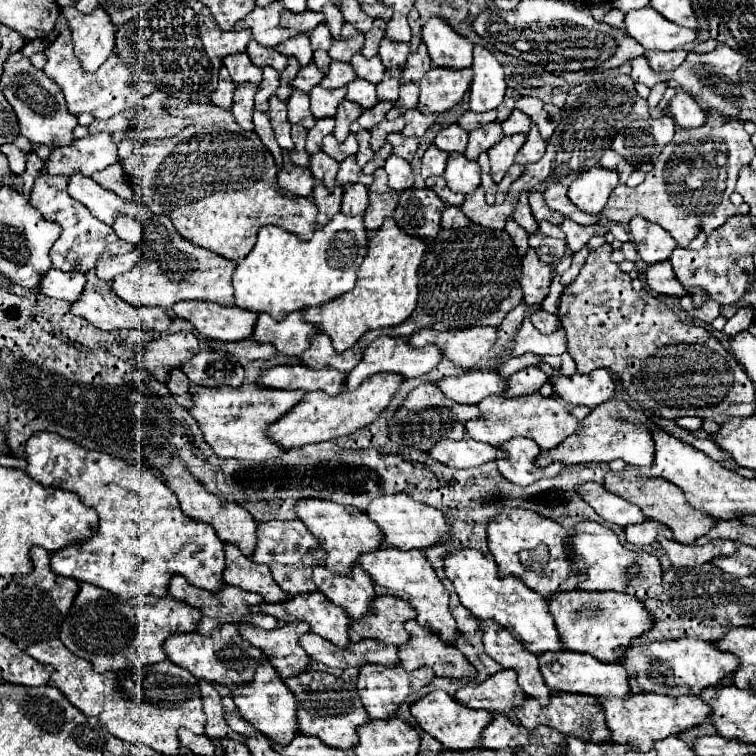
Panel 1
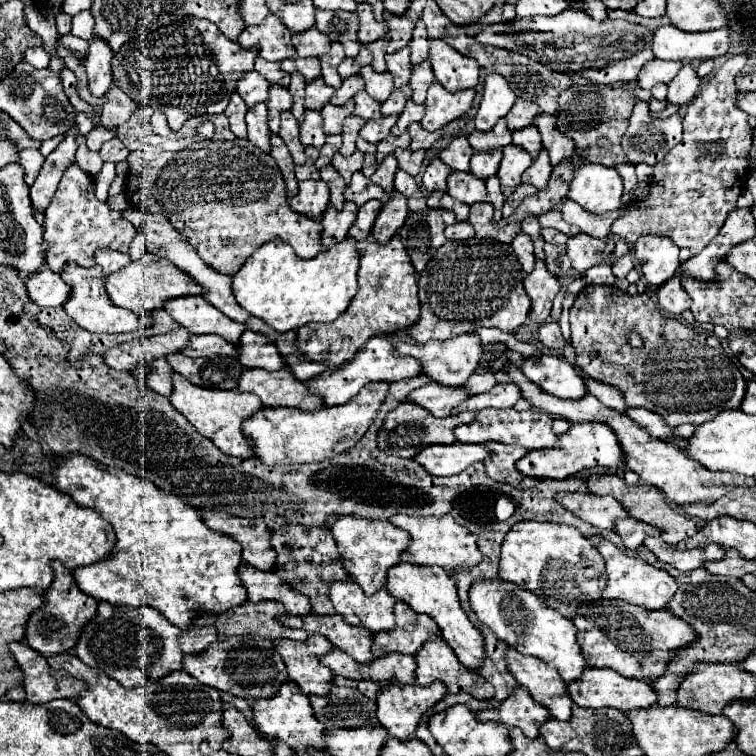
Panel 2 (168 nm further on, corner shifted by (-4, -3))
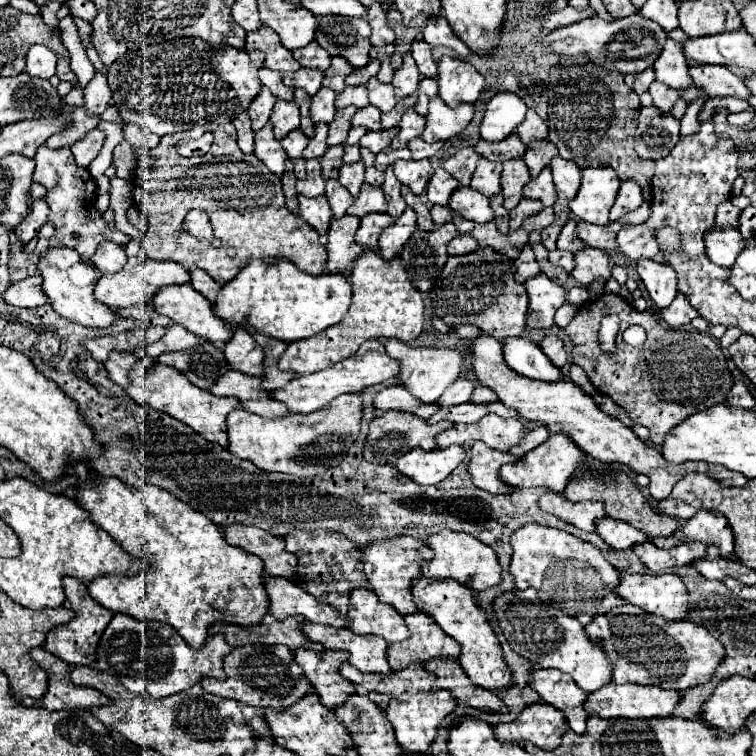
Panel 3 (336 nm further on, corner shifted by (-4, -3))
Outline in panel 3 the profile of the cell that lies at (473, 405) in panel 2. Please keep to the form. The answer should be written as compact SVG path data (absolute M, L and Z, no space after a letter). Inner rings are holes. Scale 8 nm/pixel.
M469 401L469 403L455 405L455 407L443 407L431 419L427 419L427 423L439 423L441 419L447 419L451 423L475 423L477 419L481 419L483 415L489 413L489 405L491 403Z

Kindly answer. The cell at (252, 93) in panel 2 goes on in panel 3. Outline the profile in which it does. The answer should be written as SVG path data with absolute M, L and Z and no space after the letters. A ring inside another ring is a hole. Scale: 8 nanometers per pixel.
M261 87L257 99L253 99L253 103L249 103L249 107L247 107L247 115L251 117L253 131L261 129L269 121L269 115L271 115L275 101L277 101L275 95L267 87Z

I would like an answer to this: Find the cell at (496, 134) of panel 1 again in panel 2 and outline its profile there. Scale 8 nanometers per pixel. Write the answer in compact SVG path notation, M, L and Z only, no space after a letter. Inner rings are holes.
M489 151L489 153L475 153L471 159L471 173L479 179L489 179L499 171L503 151Z

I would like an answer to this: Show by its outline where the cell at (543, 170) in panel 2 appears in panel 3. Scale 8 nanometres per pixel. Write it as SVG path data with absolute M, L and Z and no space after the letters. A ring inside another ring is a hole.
M545 167L535 179L531 179L525 185L523 195L531 197L531 199L539 199L545 207L551 207L555 203L555 199L557 199L557 193L555 193L553 181L551 181L551 169Z

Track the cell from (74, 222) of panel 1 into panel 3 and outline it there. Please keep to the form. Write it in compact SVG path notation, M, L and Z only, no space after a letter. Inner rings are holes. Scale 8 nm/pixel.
M41 145L35 153L35 173L33 181L43 183L47 187L47 205L49 205L49 223L55 225L55 235L49 239L49 247L71 247L79 251L81 261L91 261L95 255L95 249L103 241L113 241L121 247L125 247L131 237L121 233L115 225L115 221L107 223L103 215L95 209L97 199L97 185L95 179L89 175L87 169L77 167L73 153L69 147L49 149Z

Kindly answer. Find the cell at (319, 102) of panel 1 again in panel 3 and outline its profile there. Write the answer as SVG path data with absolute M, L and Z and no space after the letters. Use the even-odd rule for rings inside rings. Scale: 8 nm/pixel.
M345 107L335 113L333 123L329 123L329 137L327 145L345 145L347 131L351 127L351 117L355 113L355 107Z

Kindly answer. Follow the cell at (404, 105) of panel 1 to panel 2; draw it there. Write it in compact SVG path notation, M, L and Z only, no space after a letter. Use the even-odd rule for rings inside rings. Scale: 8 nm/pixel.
M409 99L407 105L405 105L405 111L399 115L399 123L397 123L399 131L401 131L401 133L407 133L407 127L409 127L411 123L421 121L423 115L425 115L425 107L423 107L423 105L417 105L417 103L413 103L413 101Z

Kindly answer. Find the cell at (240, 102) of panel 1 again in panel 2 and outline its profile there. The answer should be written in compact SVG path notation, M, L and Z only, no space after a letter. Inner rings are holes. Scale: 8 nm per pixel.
M259 103L257 107L253 107L253 111L247 111L247 131L249 131L249 141L259 147L265 153L271 153L271 131L267 125L267 105Z

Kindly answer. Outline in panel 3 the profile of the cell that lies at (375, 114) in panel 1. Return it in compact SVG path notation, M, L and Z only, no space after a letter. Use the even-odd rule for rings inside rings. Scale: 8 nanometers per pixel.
M391 127L391 129L381 129L381 131L367 131L363 137L361 137L361 145L371 149L373 153L379 153L383 151L385 147L391 145L391 139L397 135L397 127Z

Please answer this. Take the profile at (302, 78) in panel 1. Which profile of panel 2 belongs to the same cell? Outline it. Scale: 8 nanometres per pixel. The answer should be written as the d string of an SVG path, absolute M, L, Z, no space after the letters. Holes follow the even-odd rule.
M315 79L313 83L307 83L307 89L305 89L305 109L321 111L329 103L333 93L335 93L335 89L325 85L323 79Z

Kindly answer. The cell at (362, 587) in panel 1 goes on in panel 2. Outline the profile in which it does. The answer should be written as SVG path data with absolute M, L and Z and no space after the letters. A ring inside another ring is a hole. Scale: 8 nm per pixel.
M355 581L333 583L329 589L329 599L333 601L335 611L339 611L349 625L365 627L373 633L395 629L393 607L397 599L385 589L367 597Z

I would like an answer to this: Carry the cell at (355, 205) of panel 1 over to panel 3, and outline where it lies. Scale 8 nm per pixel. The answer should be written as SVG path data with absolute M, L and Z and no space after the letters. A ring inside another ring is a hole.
M373 213L373 215L365 215L361 217L361 225L357 229L355 241L363 247L375 249L377 247L377 239L381 235L381 231L385 227L389 227L391 223L395 223L395 219L389 213Z

